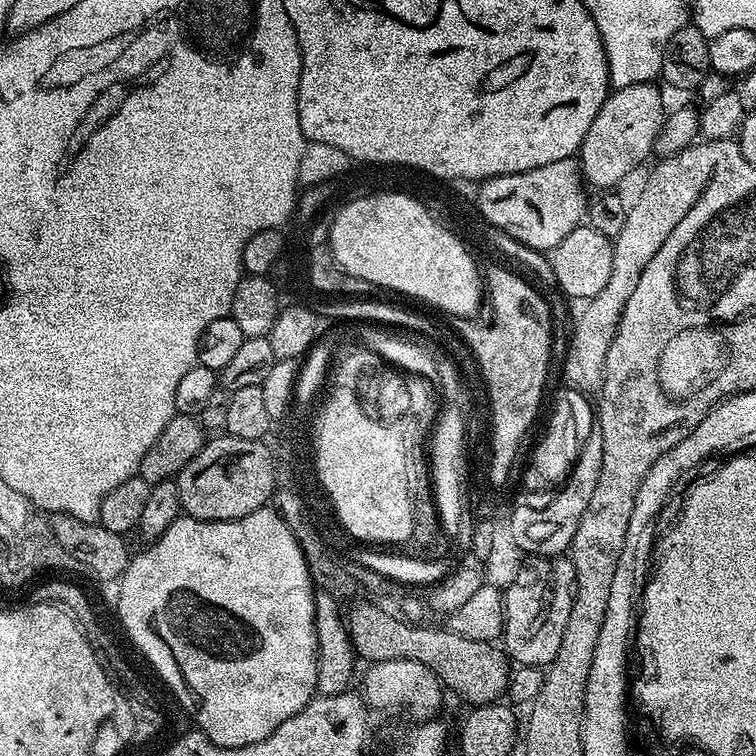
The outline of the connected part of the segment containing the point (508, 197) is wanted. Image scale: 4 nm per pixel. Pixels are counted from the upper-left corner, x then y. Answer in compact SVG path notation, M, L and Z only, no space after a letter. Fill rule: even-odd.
M571 156L527 172L492 176L479 188L480 193L474 200L479 214L526 247L539 250L556 248L570 230L581 227L586 216L586 185L579 163Z

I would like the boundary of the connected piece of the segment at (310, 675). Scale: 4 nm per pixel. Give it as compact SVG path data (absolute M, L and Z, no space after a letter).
M271 507L260 508L254 514L246 514L246 518L237 520L195 520L193 516L181 515L156 540L147 545L145 552L140 552L129 559L124 573L120 575L118 587L120 593L116 596L116 612L120 615L120 624L124 627L123 635L127 639L136 639L136 645L147 657L151 657L154 670L162 673L162 678L168 680L171 688L176 688L180 708L192 708L191 723L203 732L210 742L227 748L250 746L254 742L262 742L286 718L294 718L298 710L302 710L317 695L316 675L316 631L314 630L314 595L313 577L308 571L307 558L302 554L300 544L294 534L286 526L279 512Z

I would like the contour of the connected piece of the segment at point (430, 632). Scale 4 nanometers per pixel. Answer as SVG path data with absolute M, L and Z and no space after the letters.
M372 602L353 603L353 608L346 612L352 648L361 661L422 662L422 666L429 668L451 695L453 692L454 695L461 696L468 706L495 704L507 693L510 661L495 643L462 638L462 634L454 634L446 626L428 628L429 626L410 624L399 615L391 616L386 609L370 603Z

